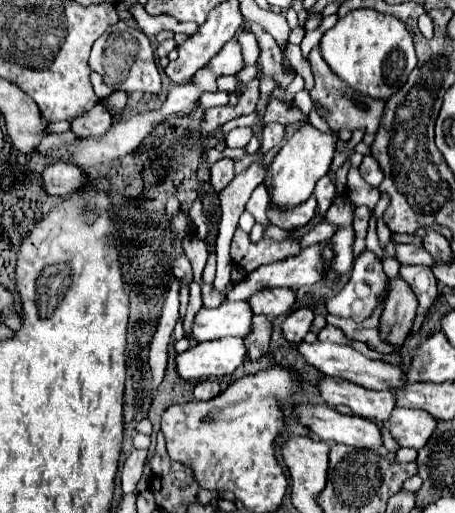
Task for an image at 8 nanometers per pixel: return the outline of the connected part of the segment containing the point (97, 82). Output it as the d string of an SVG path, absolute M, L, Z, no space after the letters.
M95 71L91 73L91 83L93 83L93 89L95 89L95 93L103 99L103 97L109 97L111 93L113 93L113 89L109 89L107 85L105 85L105 81L101 81L101 75L97 75Z

